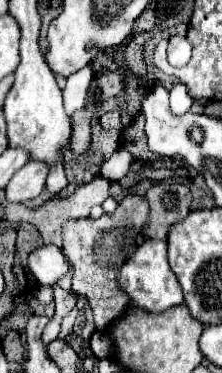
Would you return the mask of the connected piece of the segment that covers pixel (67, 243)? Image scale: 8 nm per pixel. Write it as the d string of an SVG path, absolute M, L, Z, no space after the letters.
M128 195L118 203L118 209L112 215L102 215L98 219L68 219L62 227L62 251L72 263L72 293L88 299L94 313L96 329L108 327L122 315L128 305L126 293L122 293L122 289L118 289L116 285L116 273L122 267L122 251L136 243L146 215L148 201L144 197Z

